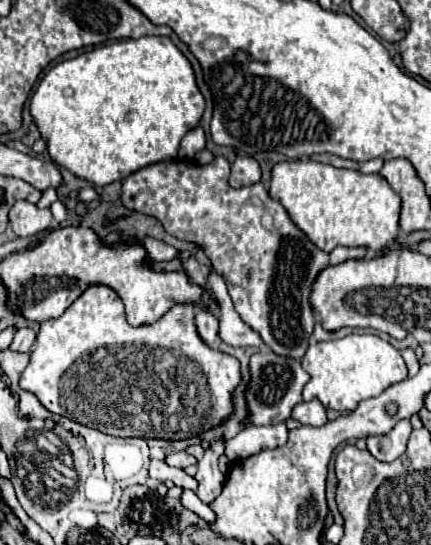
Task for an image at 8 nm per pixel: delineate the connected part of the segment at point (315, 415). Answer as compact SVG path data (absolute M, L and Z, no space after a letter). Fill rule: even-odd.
M310 400L310 402L300 402L294 410L292 410L292 418L306 424L306 426L324 426L328 422L326 418L326 408L322 406L322 402L318 400Z

